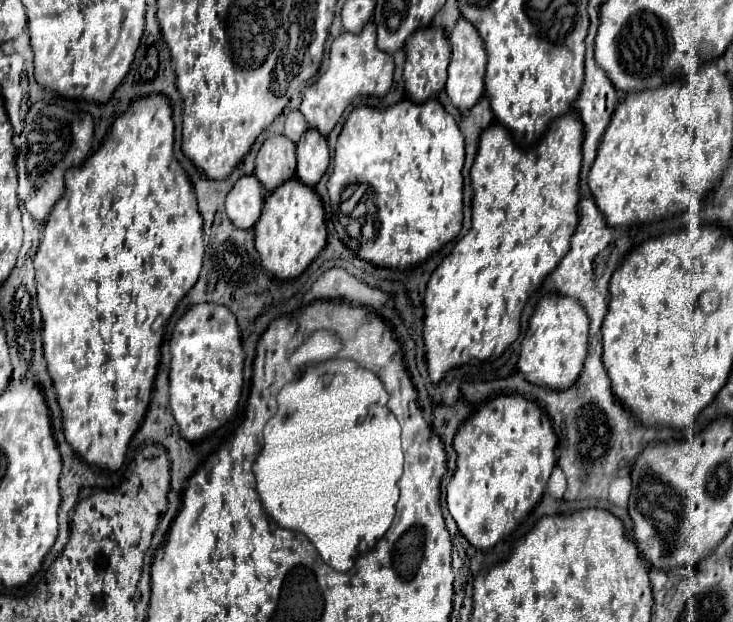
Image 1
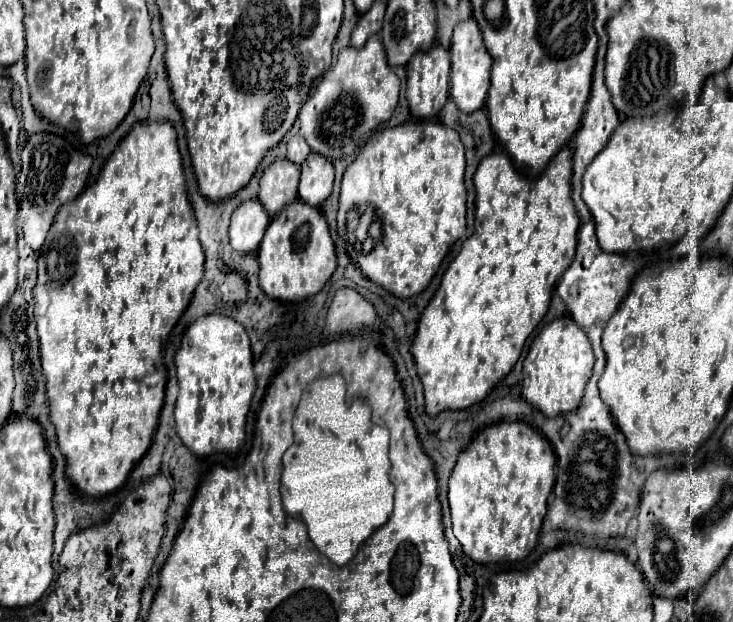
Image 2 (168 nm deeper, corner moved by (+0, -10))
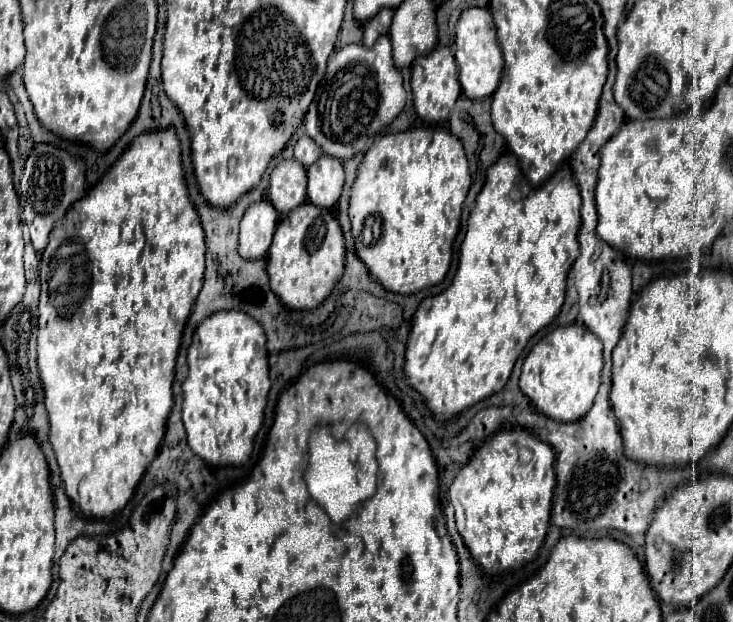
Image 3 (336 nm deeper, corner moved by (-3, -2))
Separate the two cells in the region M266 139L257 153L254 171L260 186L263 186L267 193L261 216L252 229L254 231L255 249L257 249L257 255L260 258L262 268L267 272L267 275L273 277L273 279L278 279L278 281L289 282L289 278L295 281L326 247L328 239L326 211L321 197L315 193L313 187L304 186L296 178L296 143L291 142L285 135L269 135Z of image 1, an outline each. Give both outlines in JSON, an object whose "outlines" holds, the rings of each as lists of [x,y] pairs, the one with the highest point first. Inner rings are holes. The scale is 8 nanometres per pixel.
{"outlines":[[[[269,135],[257,153],[255,177],[266,193],[296,177],[296,143],[285,135]]],[[[296,177],[284,182],[274,192],[266,195],[261,216],[252,231],[254,231],[257,255],[267,275],[273,277],[273,279],[278,279],[278,281],[289,282],[289,278],[295,281],[299,275],[307,270],[308,266],[318,258],[327,244],[328,232],[325,214],[326,211],[321,197],[315,193],[313,187],[304,186]]]]}

